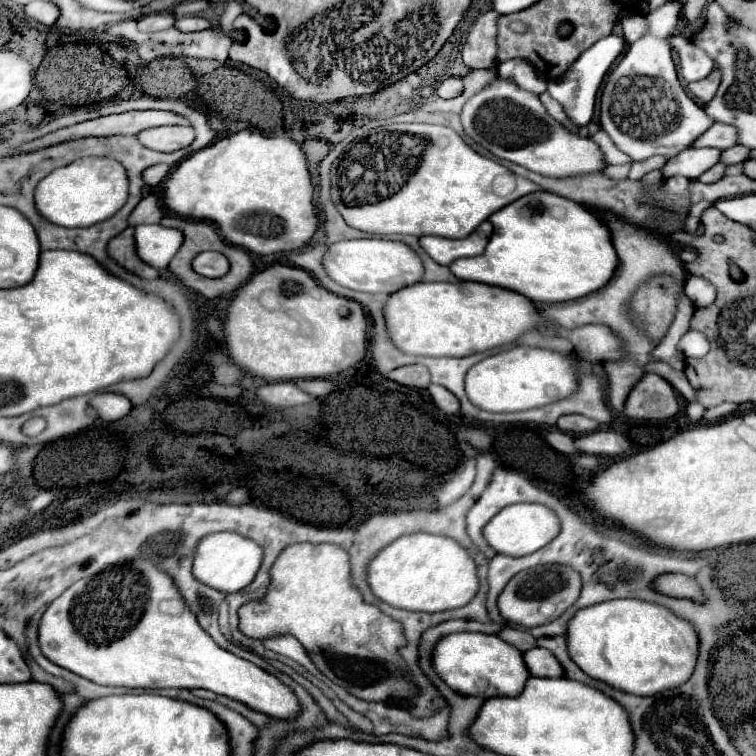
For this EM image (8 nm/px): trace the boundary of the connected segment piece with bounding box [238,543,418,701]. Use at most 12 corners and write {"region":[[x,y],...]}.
{"region":[[290,545],[252,639],[284,633],[364,701],[418,687],[402,623],[368,605],[338,545]]}

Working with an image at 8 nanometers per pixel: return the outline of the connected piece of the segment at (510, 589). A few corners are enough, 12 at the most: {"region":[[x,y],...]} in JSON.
{"region":[[570,565],[514,575],[498,607],[504,619],[538,627],[580,597]]}

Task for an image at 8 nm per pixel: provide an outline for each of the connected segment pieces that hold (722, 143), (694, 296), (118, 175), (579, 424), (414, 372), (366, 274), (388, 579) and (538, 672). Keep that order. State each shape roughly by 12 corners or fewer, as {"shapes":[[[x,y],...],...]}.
{"shapes":[[[714,123],[692,147],[730,149],[738,129]],[[704,277],[686,279],[686,295],[694,305],[710,305],[716,287]],[[108,157],[54,169],[34,193],[60,227],[110,219],[128,197],[126,169]],[[564,415],[556,427],[572,437],[598,431],[598,421]],[[406,365],[388,373],[396,383],[408,387],[430,385],[424,365]],[[402,241],[332,243],[324,267],[342,287],[396,293],[424,277]],[[406,535],[368,565],[372,593],[424,613],[480,589],[460,543]],[[548,649],[526,651],[534,677],[562,677],[562,665]]]}

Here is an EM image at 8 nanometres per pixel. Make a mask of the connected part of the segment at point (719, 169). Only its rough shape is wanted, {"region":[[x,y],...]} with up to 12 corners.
{"region":[[718,163],[698,179],[702,183],[714,183],[724,177],[726,165]]}

